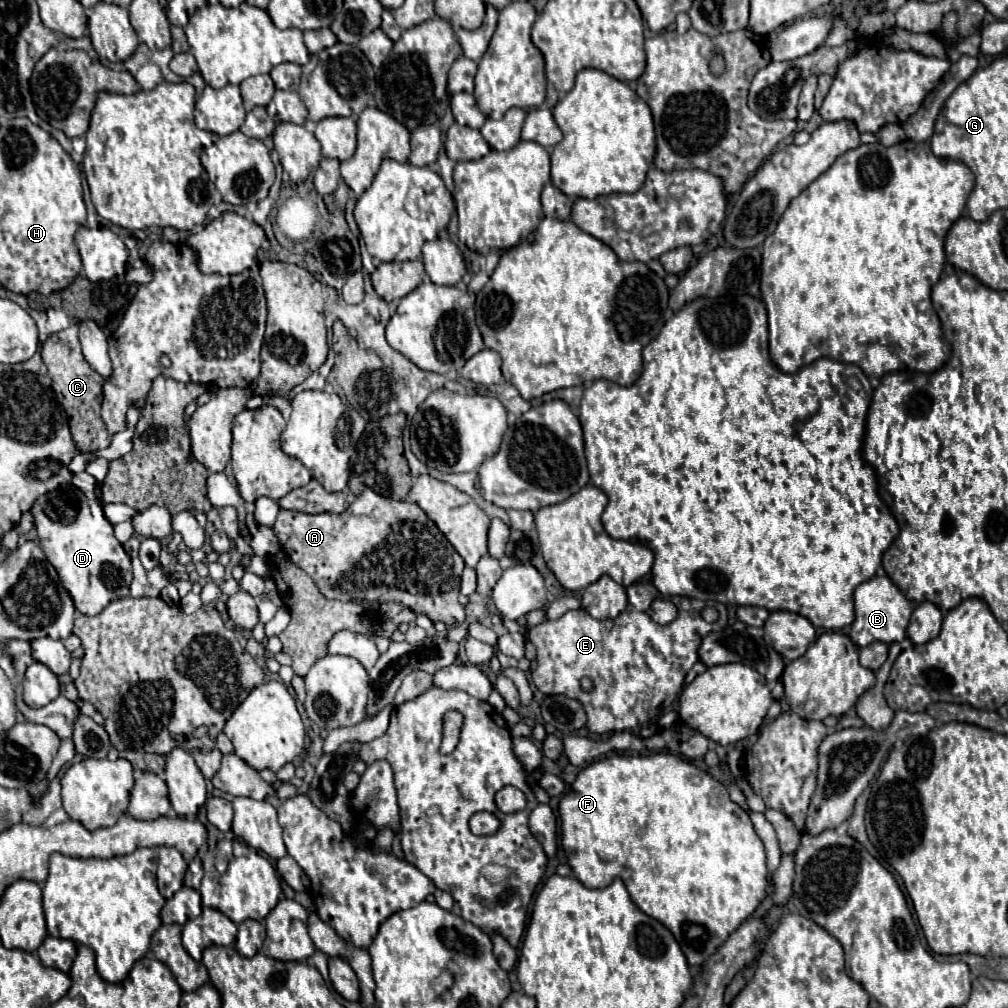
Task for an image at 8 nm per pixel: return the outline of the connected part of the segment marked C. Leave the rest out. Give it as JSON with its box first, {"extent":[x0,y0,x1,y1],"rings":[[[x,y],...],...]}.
{"extent":[42,323,112,453],"rings":[[[76,323],[46,339],[46,343],[42,345],[42,361],[48,367],[48,377],[52,379],[52,389],[56,393],[56,399],[60,401],[60,405],[68,415],[70,431],[78,451],[96,453],[98,449],[108,447],[112,441],[112,435],[106,433],[106,425],[102,425],[102,419],[100,419],[104,377],[98,375],[94,369],[90,369],[90,365],[82,357]]]}

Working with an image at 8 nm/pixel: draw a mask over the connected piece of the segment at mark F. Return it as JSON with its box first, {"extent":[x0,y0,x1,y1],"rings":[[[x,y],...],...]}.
{"extent":[560,753,768,967],"rings":[[[672,753],[614,755],[614,757],[604,757],[600,761],[590,763],[588,767],[584,767],[578,773],[570,791],[564,793],[564,797],[560,801],[560,821],[562,821],[562,835],[564,835],[562,845],[564,845],[564,853],[568,857],[568,865],[572,867],[574,875],[582,881],[582,885],[588,889],[602,889],[602,887],[608,887],[614,877],[620,877],[624,881],[632,901],[636,903],[636,907],[672,931],[672,935],[676,937],[678,945],[682,947],[690,967],[702,965],[706,961],[706,957],[710,957],[710,953],[714,953],[714,949],[718,949],[718,945],[722,945],[722,941],[726,941],[726,937],[734,929],[738,929],[738,925],[742,921],[746,921],[766,897],[766,887],[768,887],[766,853],[764,853],[764,845],[762,845],[760,837],[754,831],[750,815],[740,805],[730,801],[728,789],[718,779],[710,777],[702,769],[694,767],[692,763],[682,761],[680,757],[676,757]]]}

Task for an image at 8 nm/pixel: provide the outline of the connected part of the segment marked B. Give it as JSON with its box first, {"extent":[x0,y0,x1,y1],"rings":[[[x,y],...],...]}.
{"extent":[850,575,912,647],"rings":[[[876,575],[870,581],[858,585],[854,591],[854,603],[856,603],[856,619],[850,627],[850,639],[858,647],[866,647],[874,641],[890,645],[906,637],[906,627],[912,615],[912,603],[900,593],[900,589],[886,575]]]}

